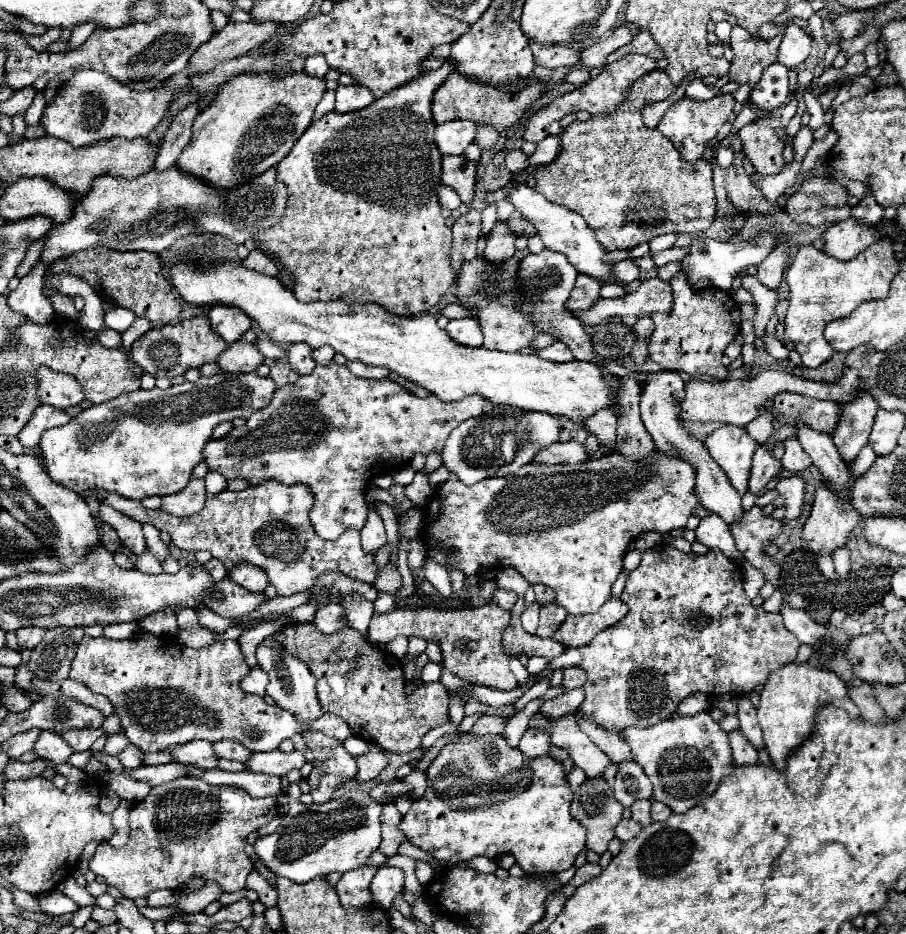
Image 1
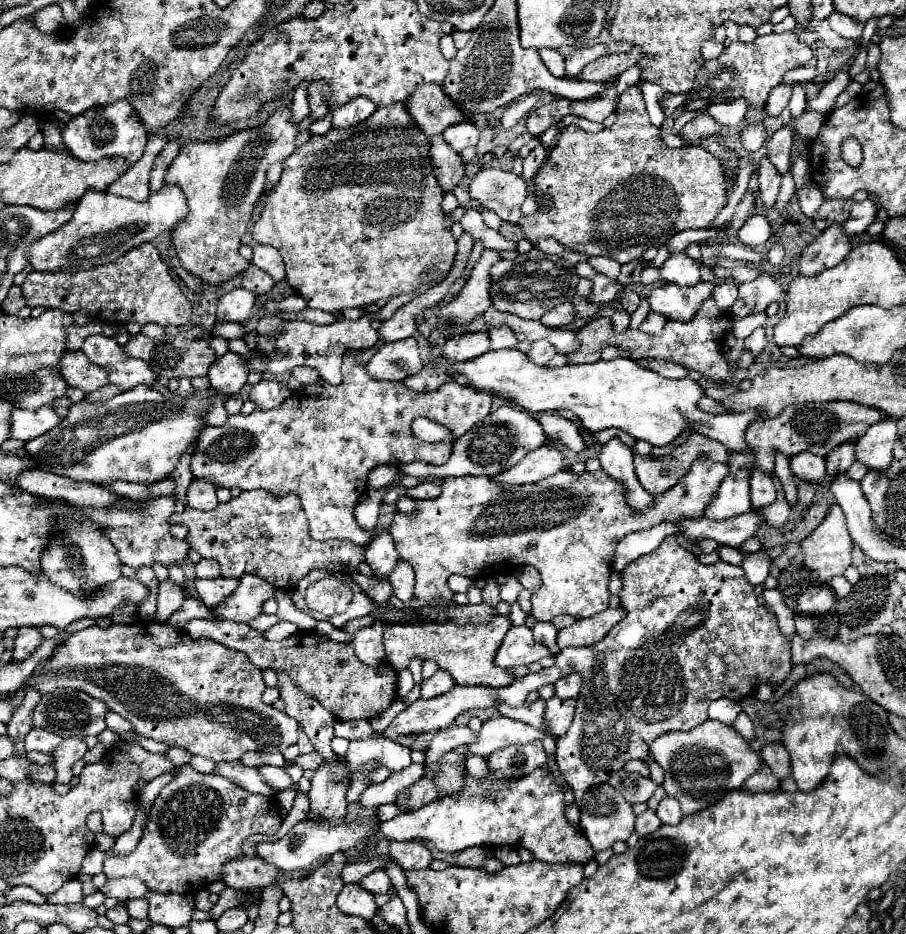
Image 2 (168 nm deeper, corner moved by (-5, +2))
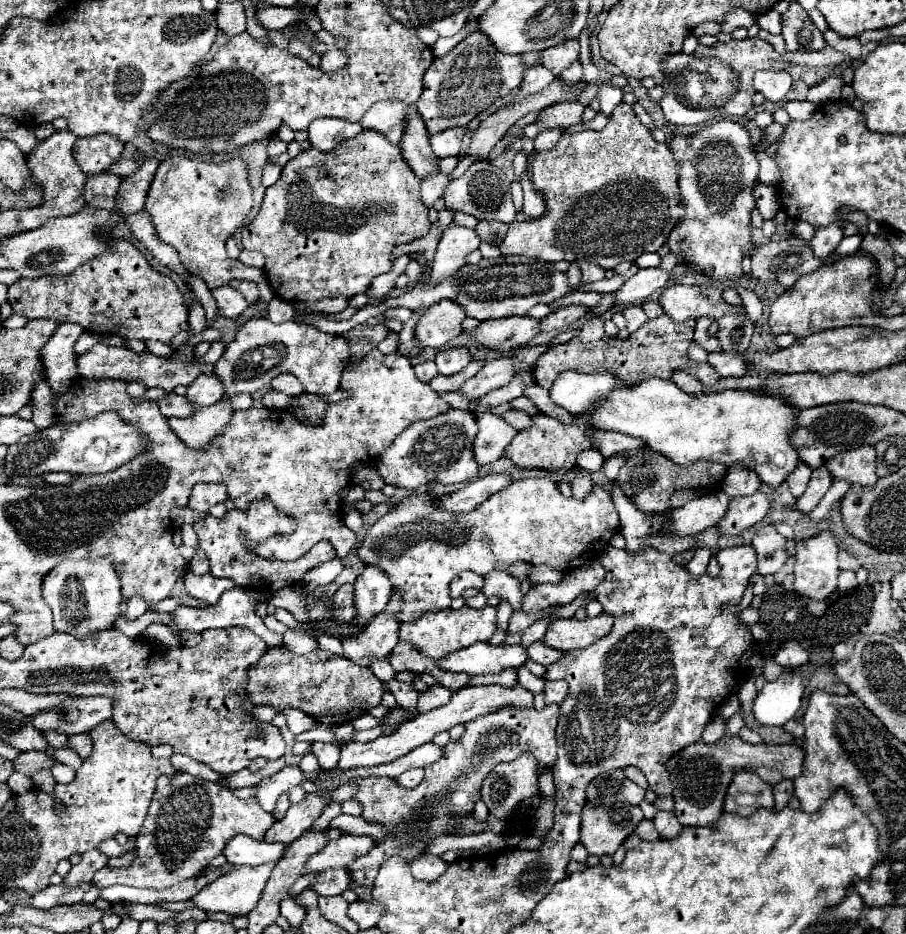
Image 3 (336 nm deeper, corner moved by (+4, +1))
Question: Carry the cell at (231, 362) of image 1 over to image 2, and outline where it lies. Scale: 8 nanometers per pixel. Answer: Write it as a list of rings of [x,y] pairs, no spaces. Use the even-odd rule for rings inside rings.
[[[227,352],[221,358],[217,358],[207,374],[209,388],[215,388],[225,396],[237,394],[245,386],[247,376],[249,372],[245,366],[245,358],[233,352]]]

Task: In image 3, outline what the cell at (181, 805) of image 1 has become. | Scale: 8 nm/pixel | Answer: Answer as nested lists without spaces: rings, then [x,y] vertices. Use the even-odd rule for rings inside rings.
[[[188,773],[162,775],[150,801],[144,825],[136,835],[136,859],[128,867],[102,867],[94,873],[92,885],[98,889],[110,885],[154,887],[166,889],[190,877],[202,875],[206,865],[222,853],[230,837],[244,833],[262,841],[274,825],[274,817],[266,813],[258,801],[238,799],[228,787]]]

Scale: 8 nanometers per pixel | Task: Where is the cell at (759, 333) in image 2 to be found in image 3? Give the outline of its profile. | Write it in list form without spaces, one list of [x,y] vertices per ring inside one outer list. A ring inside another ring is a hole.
[[[714,351],[708,353],[708,363],[716,367],[716,371],[722,377],[742,377],[746,375],[746,357],[744,353],[724,353],[724,351]]]

